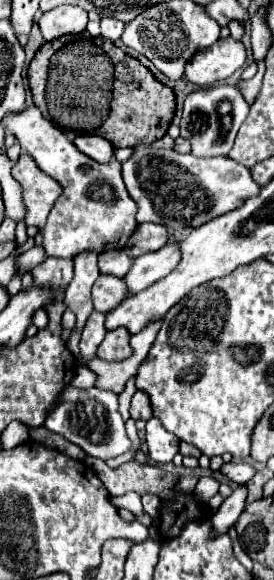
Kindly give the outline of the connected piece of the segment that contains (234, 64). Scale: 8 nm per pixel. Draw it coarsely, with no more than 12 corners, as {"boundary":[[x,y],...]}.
{"boundary":[[218,39],[186,65],[206,87],[246,65],[242,41]]}

